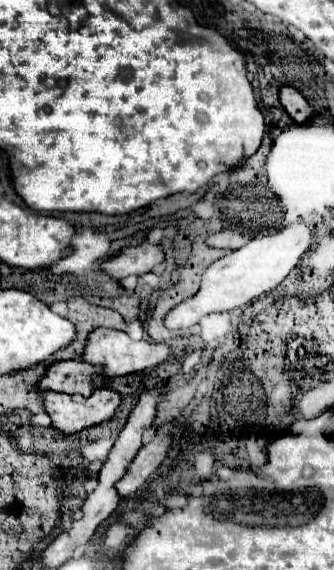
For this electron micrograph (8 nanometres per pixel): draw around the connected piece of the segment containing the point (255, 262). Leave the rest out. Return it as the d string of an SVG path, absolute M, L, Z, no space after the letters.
M290 225L274 233L256 235L244 247L230 251L222 259L214 261L202 273L198 293L186 299L184 303L178 303L174 309L170 309L170 313L164 317L164 325L170 331L190 327L190 325L196 325L208 313L230 311L240 305L246 305L248 301L256 299L262 293L274 291L286 279L286 275L296 267L298 259L310 249L310 245L312 245L312 231L306 225Z

